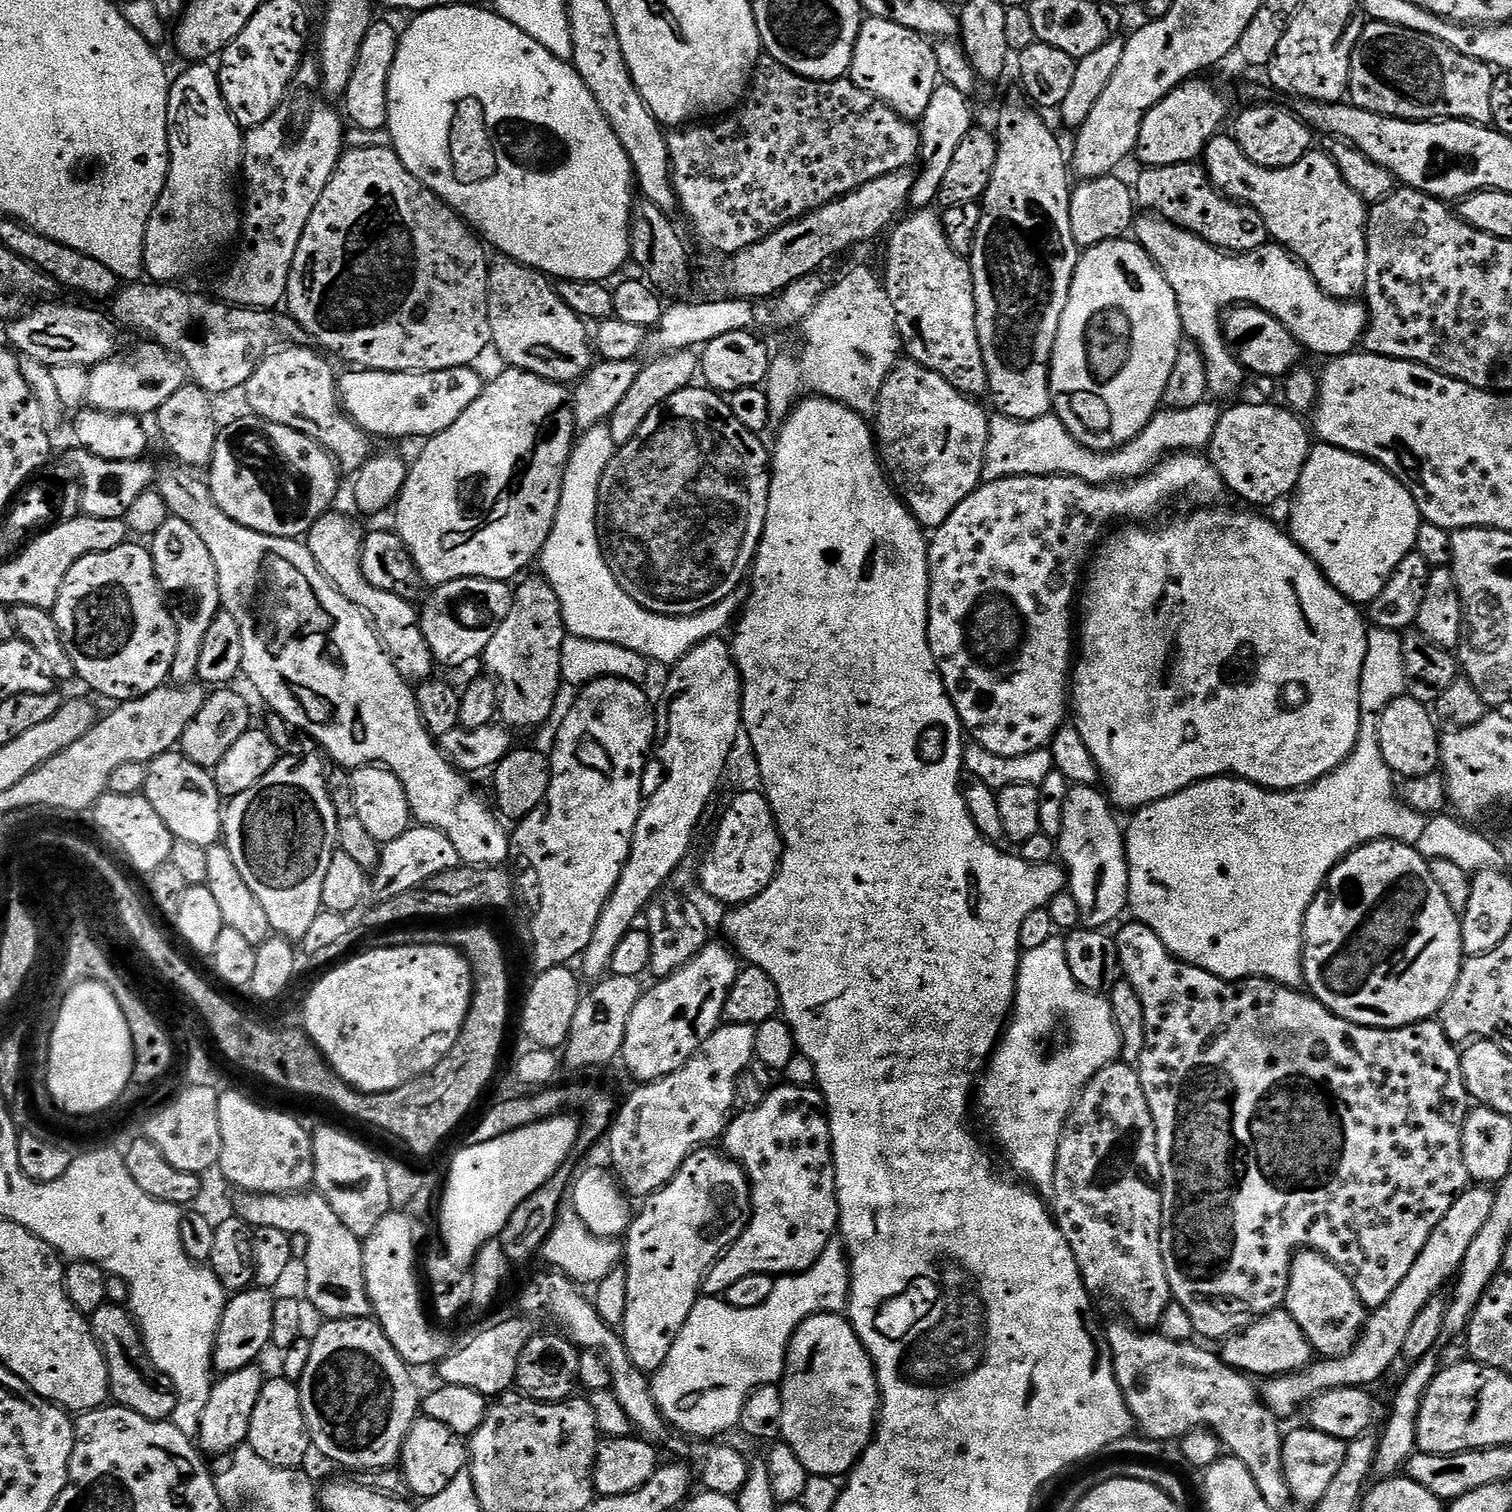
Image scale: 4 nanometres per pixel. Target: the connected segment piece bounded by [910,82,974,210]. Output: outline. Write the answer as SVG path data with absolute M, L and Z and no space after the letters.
M943 82L936 85L934 98L930 98L930 106L926 106L926 114L918 121L920 130L920 155L919 163L924 163L924 169L916 172L916 181L912 187L912 199L910 201L913 209L932 208L937 203L942 182L948 173L950 161L954 159L958 146L962 143L965 134L970 134L974 127L972 120L973 101L955 86Z

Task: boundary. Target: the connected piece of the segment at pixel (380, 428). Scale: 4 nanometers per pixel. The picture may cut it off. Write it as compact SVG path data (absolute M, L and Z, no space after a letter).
M472 366L433 372L348 370L348 373L345 376L343 373L338 380L340 402L344 405L344 411L348 413L350 419L374 438L379 438L379 436L421 436L421 438L437 436L442 430L454 426L462 410L466 410L466 406L470 406L470 402L474 402L474 398L482 394L486 380L485 377L480 377L475 372L476 370Z

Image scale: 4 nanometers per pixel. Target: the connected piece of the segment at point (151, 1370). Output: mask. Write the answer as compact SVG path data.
M105 1303L91 1313L90 1323L94 1338L99 1342L108 1363L108 1391L111 1399L121 1408L134 1410L142 1418L168 1420L176 1409L176 1389L170 1381L156 1369L144 1348L140 1336L140 1326L132 1318L127 1307Z

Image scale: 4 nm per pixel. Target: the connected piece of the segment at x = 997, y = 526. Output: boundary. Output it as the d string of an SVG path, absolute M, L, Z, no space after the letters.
M1178 451L1167 455L1147 476L1140 476L1135 480L1126 480L1114 484L1091 484L1084 482L1073 476L1007 476L1001 480L989 480L981 483L980 487L964 499L962 506L958 506L958 510L954 510L954 514L950 514L950 518L946 518L946 522L942 522L942 526L935 529L931 533L930 543L928 546L928 641L930 642L930 650L934 654L934 662L936 669L940 672L940 677L944 679L944 685L948 691L948 696L954 702L956 713L960 715L961 725L969 737L975 743L986 746L986 750L990 750L990 754L1002 754L1003 757L1017 757L1018 754L1030 754L1039 748L1048 748L1052 740L1058 734L1060 728L1065 727L1066 720L1064 715L1070 712L1070 669L1074 664L1074 624L1072 628L1072 603L1077 603L1078 589L1082 584L1082 573L1085 571L1086 565L1090 560L1090 553L1101 543L1102 537L1105 535L1104 524L1108 524L1111 520L1124 520L1120 522L1144 522L1147 516L1152 516L1155 512L1160 512L1167 506L1171 500L1176 500L1179 496L1193 496L1200 506L1216 506L1221 503L1220 500L1226 496L1226 489L1223 478L1218 474L1218 470L1212 465L1211 459L1207 455L1201 454L1199 451Z

